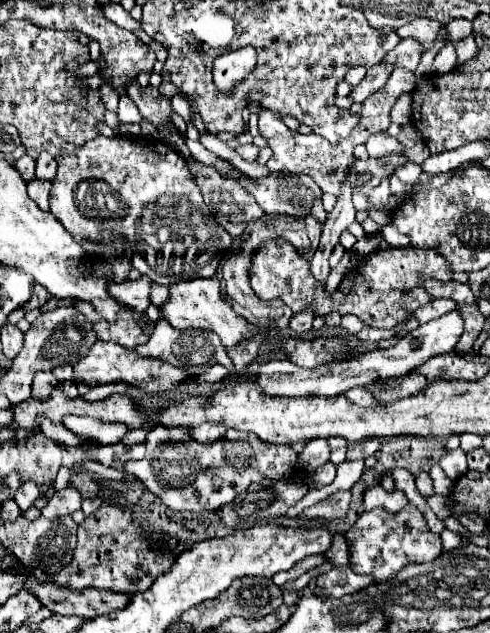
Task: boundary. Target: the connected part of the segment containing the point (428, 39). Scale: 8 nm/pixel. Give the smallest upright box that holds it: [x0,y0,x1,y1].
[397,17,439,51]

